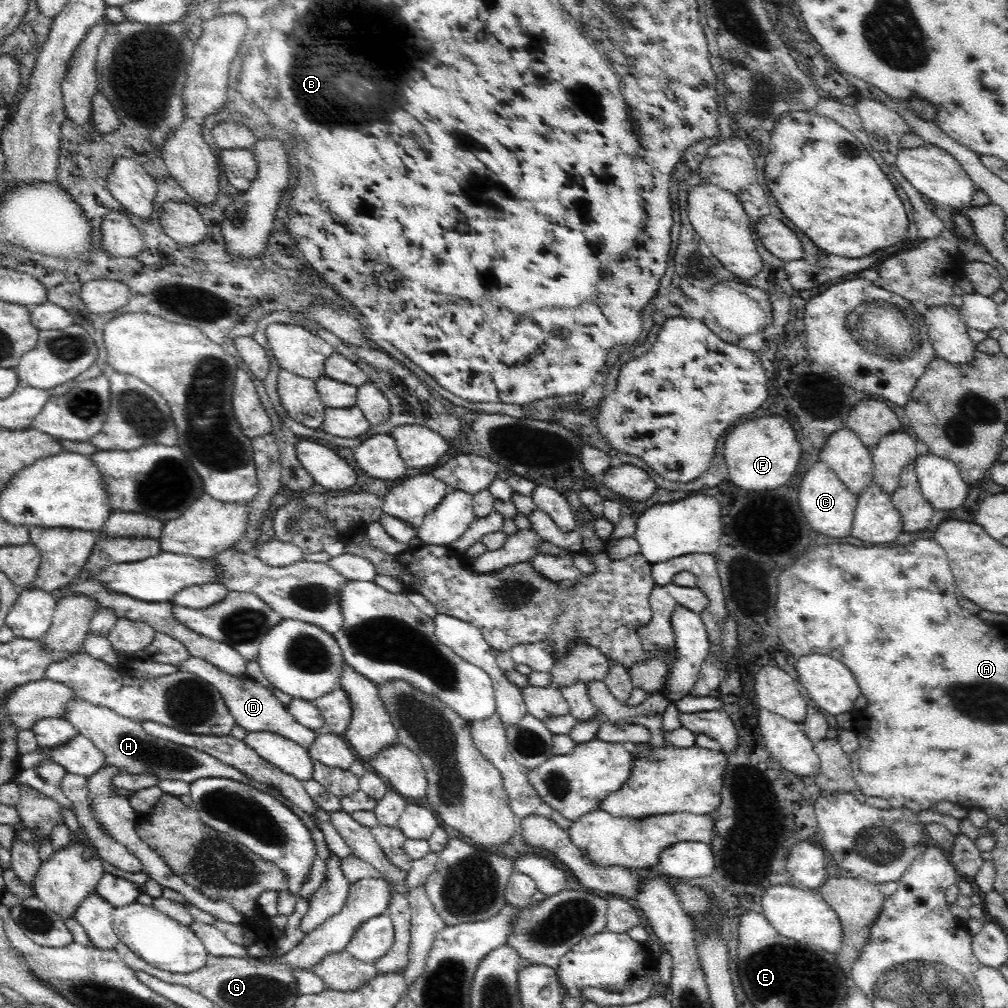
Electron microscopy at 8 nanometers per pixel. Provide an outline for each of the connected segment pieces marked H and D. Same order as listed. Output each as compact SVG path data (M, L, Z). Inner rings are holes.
M76 697L68 700L68 704L64 706L64 712L60 714L60 718L68 721L78 734L92 741L96 748L104 753L104 758L108 765L124 768L123 772L128 774L138 774L138 772L146 774L148 772L148 774L156 774L161 780L167 778L168 780L183 780L189 783L198 780L198 778L230 778L272 796L282 805L288 807L306 826L312 838L316 856L318 860L322 858L322 872L326 872L324 858L326 858L327 842L323 837L323 832L315 825L312 817L296 807L295 804L292 804L290 800L284 798L276 789L244 776L242 772L236 770L236 767L228 766L204 751L153 738L144 732L139 722L124 718L109 708L94 706L92 703Z
M192 655L186 658L186 660L178 662L176 664L176 670L191 672L212 683L219 690L235 724L244 728L247 732L270 732L272 734L278 734L307 749L316 741L317 737L314 731L296 722L296 719L288 713L287 705L280 703L278 698L272 694L271 687L260 685L260 683L250 678L247 674L241 677L230 675L216 668L208 661Z

